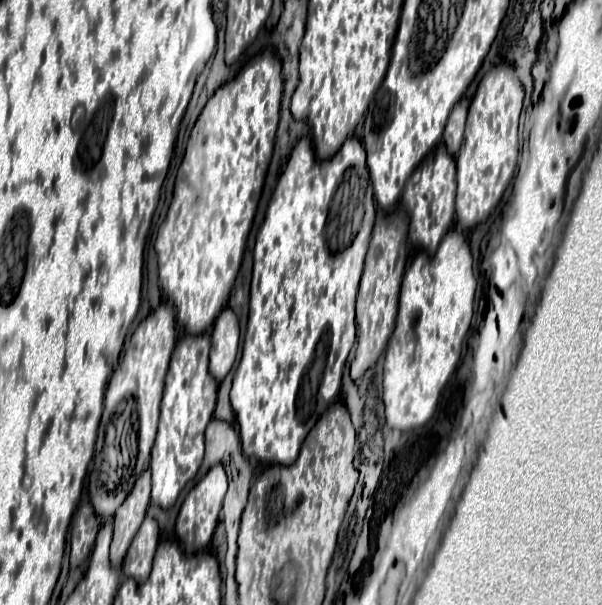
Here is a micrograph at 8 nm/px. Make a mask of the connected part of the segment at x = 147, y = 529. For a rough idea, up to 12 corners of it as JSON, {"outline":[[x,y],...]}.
{"outline":[[146,517],[126,553],[122,573],[150,575],[158,523]]}

